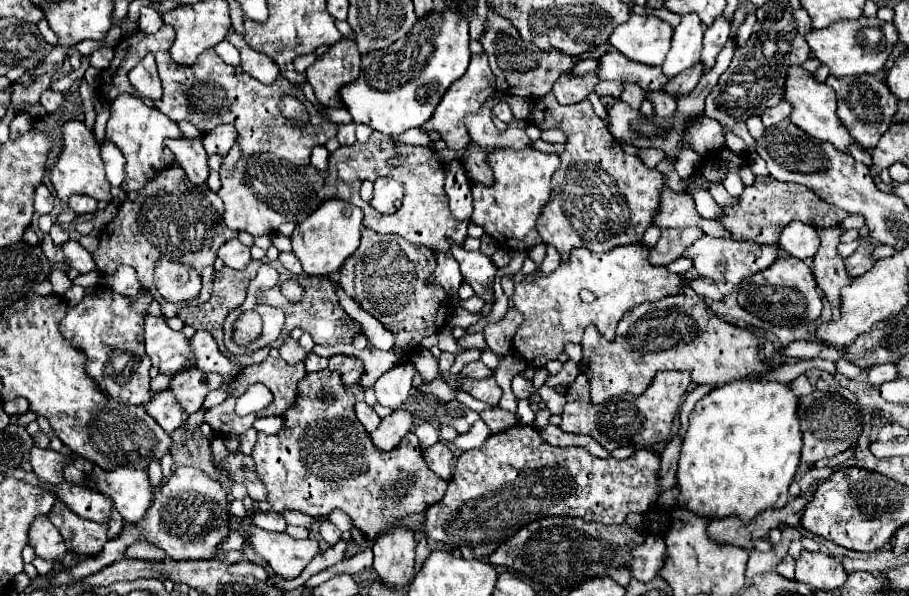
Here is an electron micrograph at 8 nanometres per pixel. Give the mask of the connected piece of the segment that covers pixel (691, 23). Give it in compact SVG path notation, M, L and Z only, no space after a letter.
M697 13L683 15L681 23L675 27L671 49L663 63L663 73L667 77L675 77L677 73L693 67L701 57L701 39L703 39L703 23Z

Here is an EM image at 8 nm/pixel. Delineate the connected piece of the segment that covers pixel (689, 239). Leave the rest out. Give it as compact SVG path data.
M691 227L689 231L679 231L679 229L663 229L657 245L649 253L649 261L657 265L669 265L671 261L679 259L685 249L701 239L705 233L697 227Z

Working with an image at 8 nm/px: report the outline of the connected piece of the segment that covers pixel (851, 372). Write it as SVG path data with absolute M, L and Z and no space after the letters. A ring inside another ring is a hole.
M841 361L841 363L837 363L837 371L839 371L841 375L849 377L849 379L855 379L863 369L857 367L857 365L853 365L853 363L849 363L849 361Z

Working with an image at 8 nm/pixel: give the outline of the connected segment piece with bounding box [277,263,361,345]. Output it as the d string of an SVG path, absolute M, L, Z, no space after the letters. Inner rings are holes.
M277 263L277 271L279 271L279 283L283 281L291 281L297 279L297 283L303 287L303 299L299 303L283 303L285 313L287 313L287 321L285 321L285 329L283 331L291 331L295 327L301 327L305 333L309 333L313 337L315 343L321 345L335 345L335 343L351 343L351 337L361 331L361 325L357 321L353 321L339 305L337 295L335 295L335 287L333 281L329 279L319 279L319 277L295 277L291 275L283 265Z

